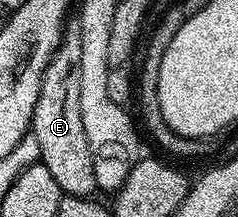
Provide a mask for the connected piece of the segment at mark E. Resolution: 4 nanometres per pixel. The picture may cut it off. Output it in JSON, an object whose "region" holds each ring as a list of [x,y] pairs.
{"region":[[[70,22],[64,28],[61,43],[53,50],[49,64],[41,72],[41,88],[35,101],[31,134],[39,141],[41,163],[49,170],[51,177],[59,184],[59,189],[67,195],[92,196],[97,191],[95,165],[91,165],[91,145],[87,145],[87,133],[83,129],[83,116],[79,113],[79,57],[83,54],[83,45],[79,41],[79,25]]]}

